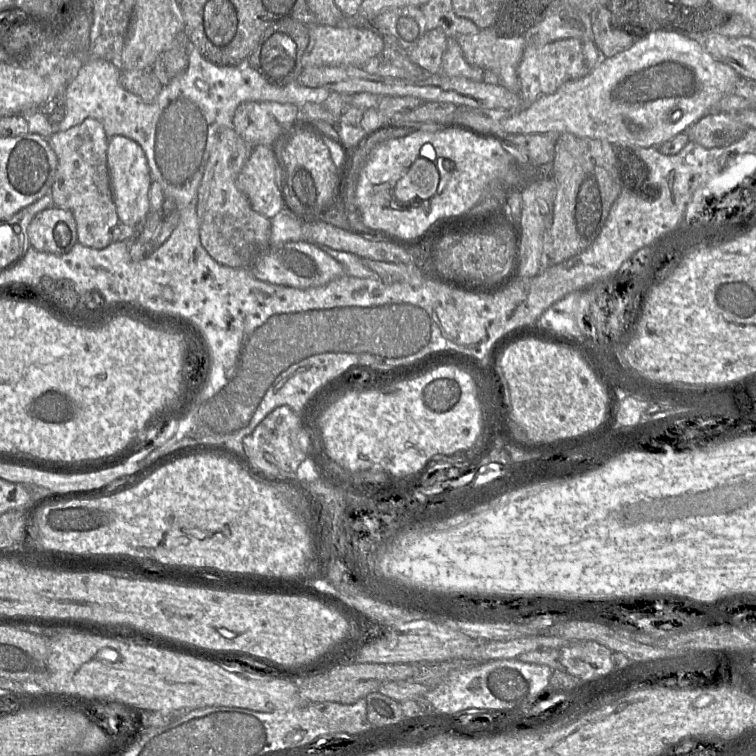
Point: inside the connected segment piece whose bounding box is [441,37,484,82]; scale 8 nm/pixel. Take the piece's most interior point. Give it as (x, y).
(454, 63)

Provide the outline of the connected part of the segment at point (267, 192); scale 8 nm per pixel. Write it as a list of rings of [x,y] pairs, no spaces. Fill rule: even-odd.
[[[259,145],[252,148],[250,156],[239,173],[236,182],[241,192],[247,196],[252,208],[261,215],[271,219],[282,212],[284,208],[291,212],[285,198],[284,175],[280,165],[279,155],[278,152],[273,152],[270,146]]]

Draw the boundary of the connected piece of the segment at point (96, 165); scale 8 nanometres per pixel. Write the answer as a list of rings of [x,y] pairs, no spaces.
[[[87,118],[65,131],[54,131],[48,138],[57,156],[57,170],[50,190],[54,205],[69,210],[76,221],[78,242],[102,249],[112,242],[111,232],[120,223],[110,187],[107,167],[108,137],[101,123]]]

